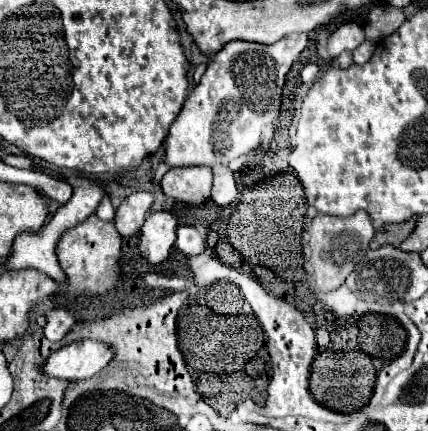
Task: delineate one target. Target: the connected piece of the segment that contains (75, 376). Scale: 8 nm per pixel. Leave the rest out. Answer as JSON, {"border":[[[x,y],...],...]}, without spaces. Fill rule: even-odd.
{"border":[[[82,339],[52,353],[44,365],[44,373],[66,381],[80,381],[100,373],[112,359],[114,349],[110,345]]]}

